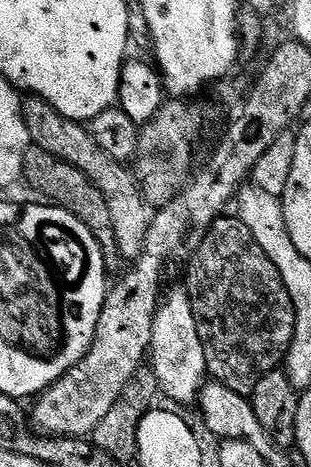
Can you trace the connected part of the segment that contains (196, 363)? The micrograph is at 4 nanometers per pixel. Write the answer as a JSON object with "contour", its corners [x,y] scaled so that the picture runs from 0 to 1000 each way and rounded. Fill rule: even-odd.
{"contour":[[[576,615],[547,627],[550,621],[521,638],[492,683],[479,786],[505,803],[521,848],[566,859],[576,867],[601,867],[637,852],[640,835],[659,822],[659,809],[669,805],[666,771],[598,617]]]}

